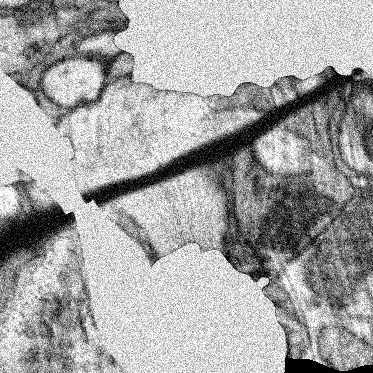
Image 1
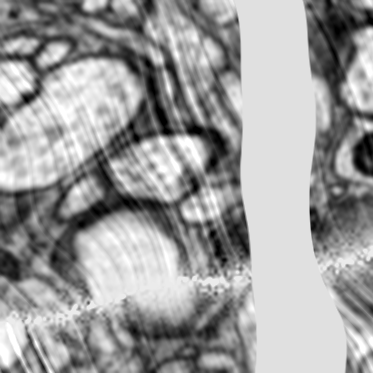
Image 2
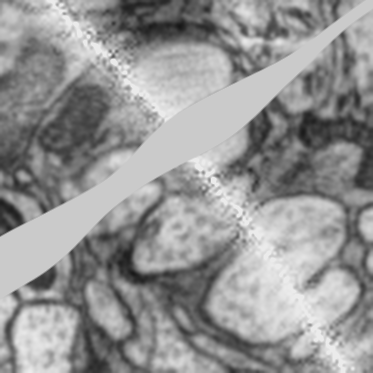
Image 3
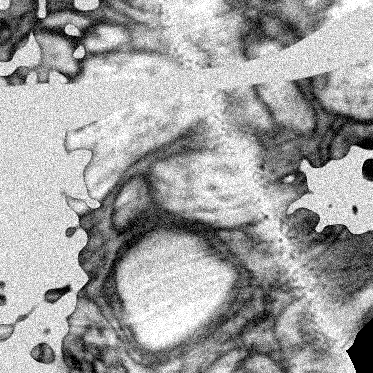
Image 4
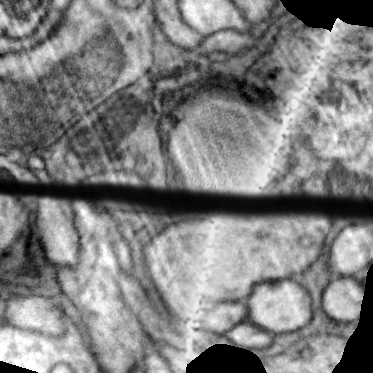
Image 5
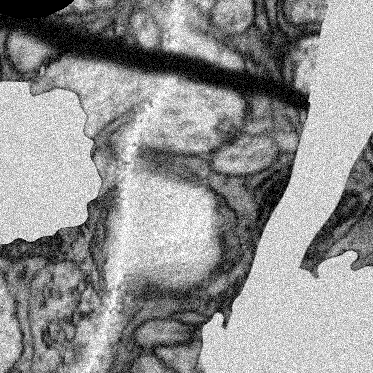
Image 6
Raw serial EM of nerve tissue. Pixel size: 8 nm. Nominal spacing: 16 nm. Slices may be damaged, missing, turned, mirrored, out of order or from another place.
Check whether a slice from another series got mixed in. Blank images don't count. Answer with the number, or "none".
none

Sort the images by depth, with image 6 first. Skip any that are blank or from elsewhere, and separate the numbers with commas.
6, 2, 3, 5, 1, 4

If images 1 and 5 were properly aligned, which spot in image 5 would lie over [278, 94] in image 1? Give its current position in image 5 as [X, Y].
[100, 228]

